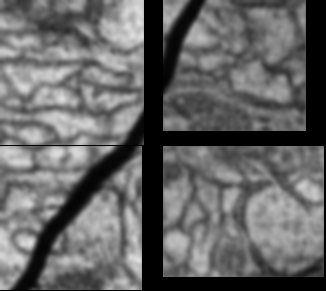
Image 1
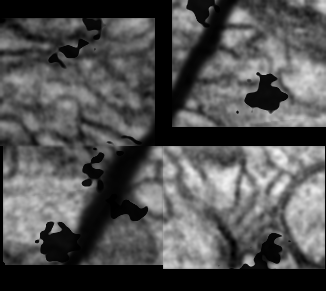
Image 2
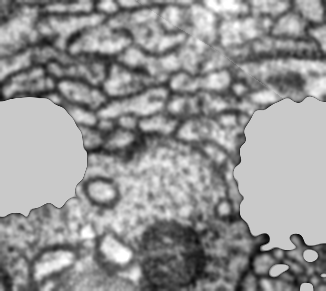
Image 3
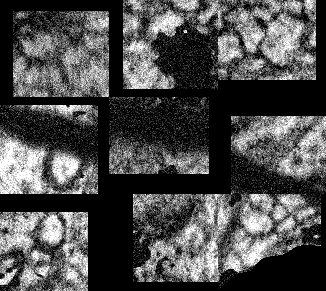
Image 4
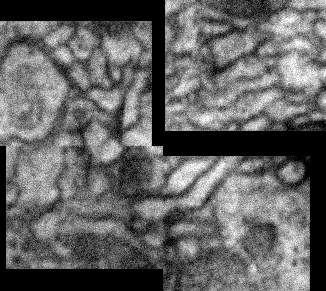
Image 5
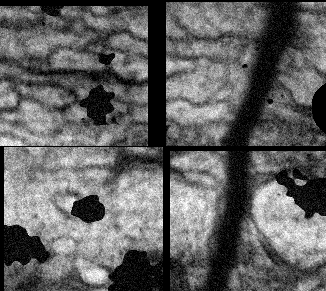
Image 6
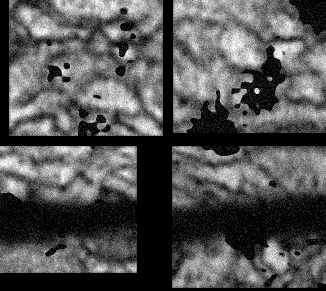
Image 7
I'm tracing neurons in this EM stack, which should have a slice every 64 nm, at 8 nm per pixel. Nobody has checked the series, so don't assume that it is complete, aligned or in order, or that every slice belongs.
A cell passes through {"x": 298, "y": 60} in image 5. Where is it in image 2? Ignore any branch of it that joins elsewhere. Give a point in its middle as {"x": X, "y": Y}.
{"x": 63, "y": 121}

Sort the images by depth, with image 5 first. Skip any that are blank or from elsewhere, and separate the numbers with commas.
5, 4, 2, 7, 3, 6, 1

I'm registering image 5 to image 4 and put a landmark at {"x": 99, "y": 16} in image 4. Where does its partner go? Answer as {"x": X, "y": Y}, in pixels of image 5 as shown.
{"x": 211, "y": 8}

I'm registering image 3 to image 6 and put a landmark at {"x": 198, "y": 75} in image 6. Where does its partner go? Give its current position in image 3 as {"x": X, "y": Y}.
{"x": 195, "y": 47}

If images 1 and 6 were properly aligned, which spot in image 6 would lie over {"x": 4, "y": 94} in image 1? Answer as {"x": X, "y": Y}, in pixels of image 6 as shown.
{"x": 21, "y": 56}

